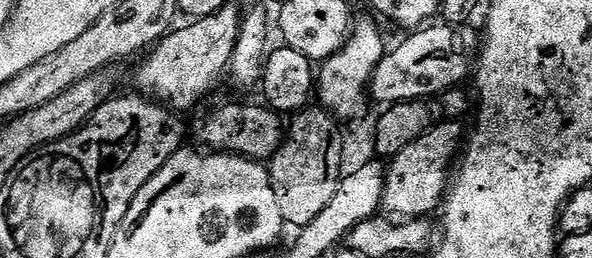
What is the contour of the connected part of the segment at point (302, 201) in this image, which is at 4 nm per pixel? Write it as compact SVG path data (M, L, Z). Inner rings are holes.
M323 107L312 108L305 108L299 115L291 118L292 125L290 121L284 141L270 162L274 195L278 195L278 208L281 209L284 220L289 226L303 227L314 219L318 219L318 214L326 208L326 203L330 203L330 199L334 199L334 191L338 191L338 183L341 179L343 151L341 126L336 117L327 109Z

